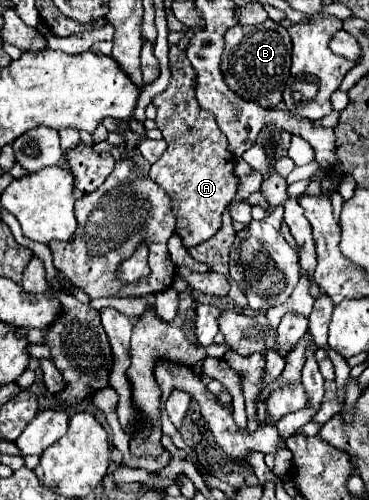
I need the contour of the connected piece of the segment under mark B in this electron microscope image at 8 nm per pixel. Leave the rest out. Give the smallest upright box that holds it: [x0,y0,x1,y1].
[222,20,292,108]

